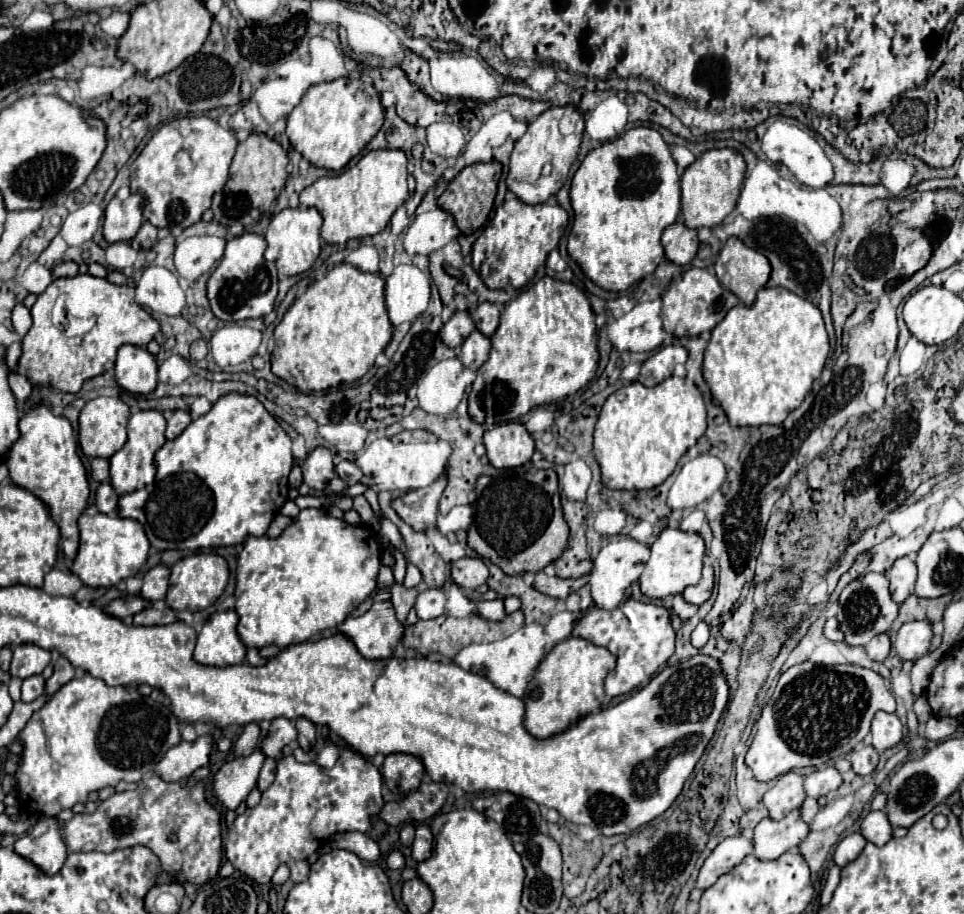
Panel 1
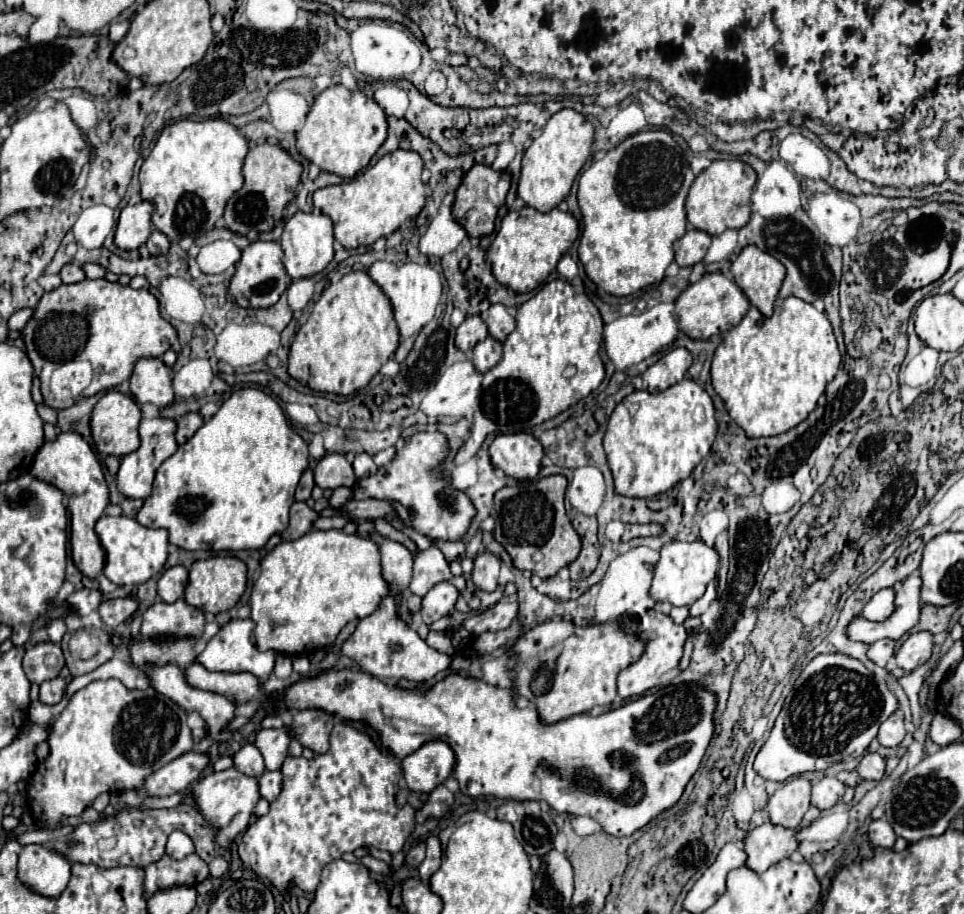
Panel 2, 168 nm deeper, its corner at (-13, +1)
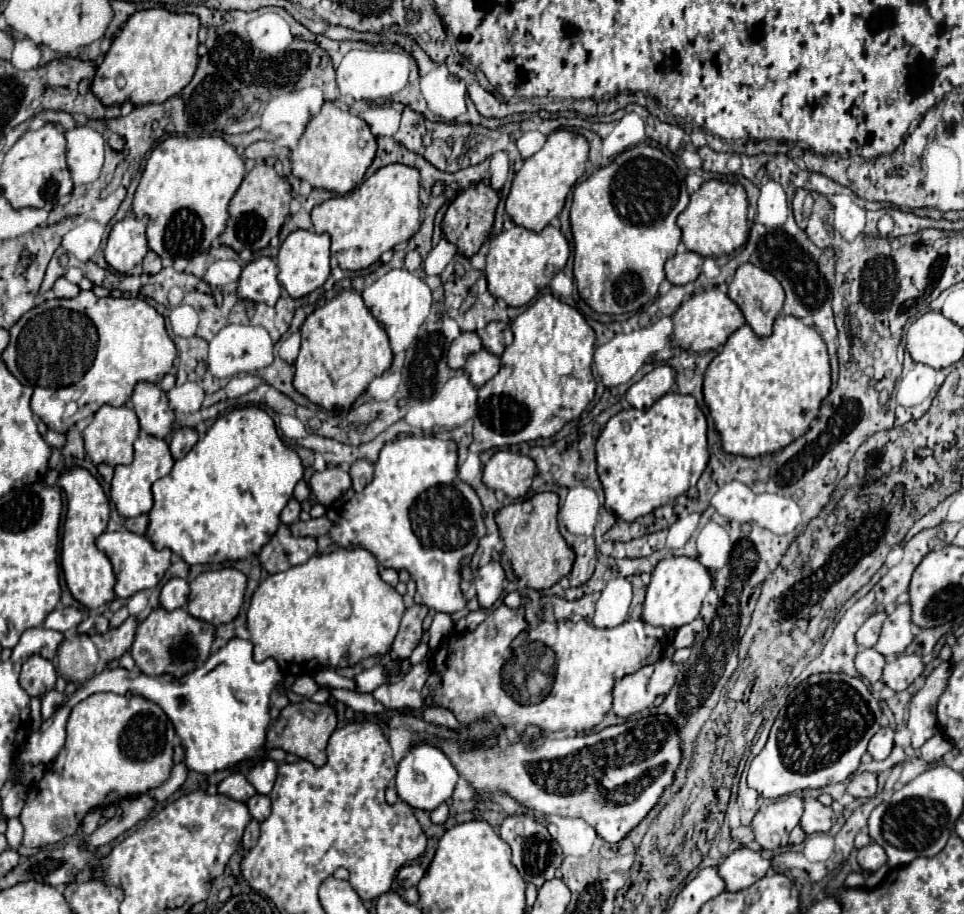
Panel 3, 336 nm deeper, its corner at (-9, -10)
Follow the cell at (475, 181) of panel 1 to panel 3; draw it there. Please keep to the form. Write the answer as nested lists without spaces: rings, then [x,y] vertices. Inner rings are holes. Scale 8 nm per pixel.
[[[478,182],[478,184],[470,184],[446,210],[444,220],[442,220],[442,232],[446,236],[446,240],[454,242],[458,246],[458,252],[464,256],[474,256],[480,246],[484,244],[484,240],[488,238],[492,224],[494,224],[494,212],[498,206],[498,192],[486,184],[486,182]]]

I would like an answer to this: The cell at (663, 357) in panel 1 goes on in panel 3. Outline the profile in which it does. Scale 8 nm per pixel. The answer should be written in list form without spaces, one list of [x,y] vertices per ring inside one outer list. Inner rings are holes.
[[[668,364],[656,366],[650,374],[646,374],[640,382],[632,384],[626,392],[626,400],[634,408],[650,408],[658,398],[674,390],[676,384],[676,370]]]

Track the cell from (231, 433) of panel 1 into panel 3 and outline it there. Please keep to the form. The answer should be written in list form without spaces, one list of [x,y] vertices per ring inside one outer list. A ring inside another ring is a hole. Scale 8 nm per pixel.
[[[258,406],[236,408],[220,416],[202,440],[180,460],[168,476],[152,486],[154,506],[148,512],[146,536],[154,548],[170,548],[188,564],[218,564],[246,560],[260,554],[262,546],[280,526],[280,512],[292,498],[294,486],[304,474],[300,456],[288,448],[274,426],[274,420]]]

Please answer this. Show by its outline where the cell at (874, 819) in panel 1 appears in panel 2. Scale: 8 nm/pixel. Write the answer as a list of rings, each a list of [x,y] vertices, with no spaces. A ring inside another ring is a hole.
[[[886,819],[872,821],[868,831],[870,831],[868,841],[870,841],[874,847],[892,849],[892,845],[894,845],[894,841],[896,841],[896,835],[894,835],[894,831],[890,829],[890,825],[888,825],[888,821],[886,821]]]

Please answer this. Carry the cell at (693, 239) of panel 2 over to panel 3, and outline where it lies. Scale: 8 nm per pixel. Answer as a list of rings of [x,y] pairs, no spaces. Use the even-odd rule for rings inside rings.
[[[682,252],[666,262],[666,278],[672,284],[688,284],[698,278],[702,270],[702,256],[696,252]]]

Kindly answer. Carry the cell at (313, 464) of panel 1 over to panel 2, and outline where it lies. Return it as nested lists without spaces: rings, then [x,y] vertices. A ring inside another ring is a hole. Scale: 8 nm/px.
[[[326,453],[314,467],[314,481],[322,489],[352,487],[356,483],[356,475],[344,455]]]

